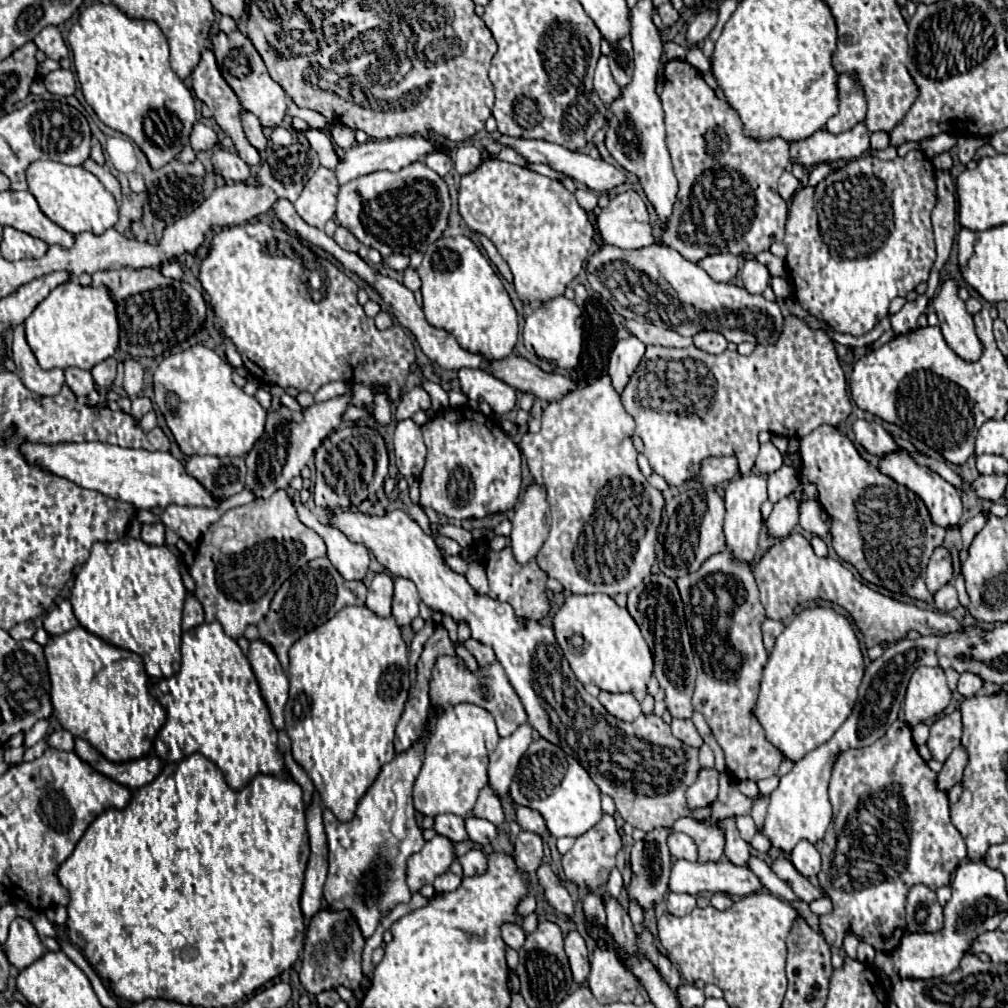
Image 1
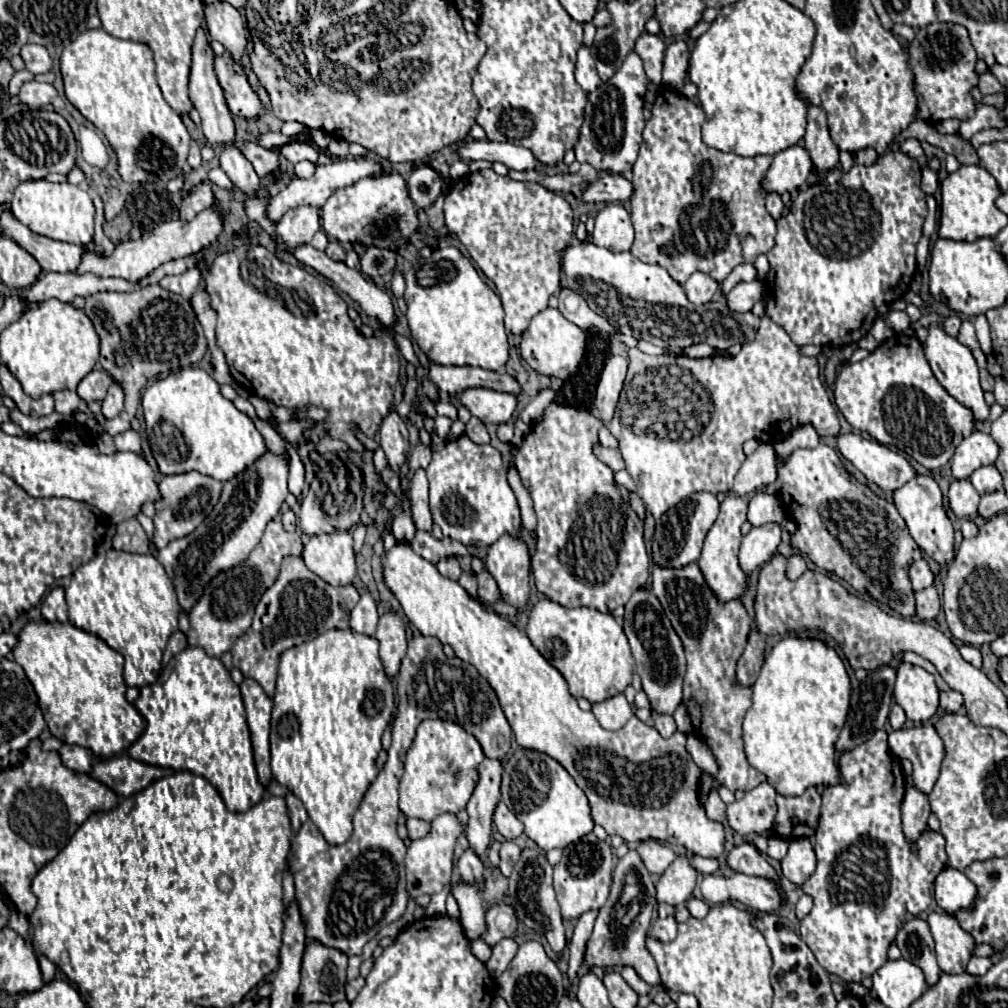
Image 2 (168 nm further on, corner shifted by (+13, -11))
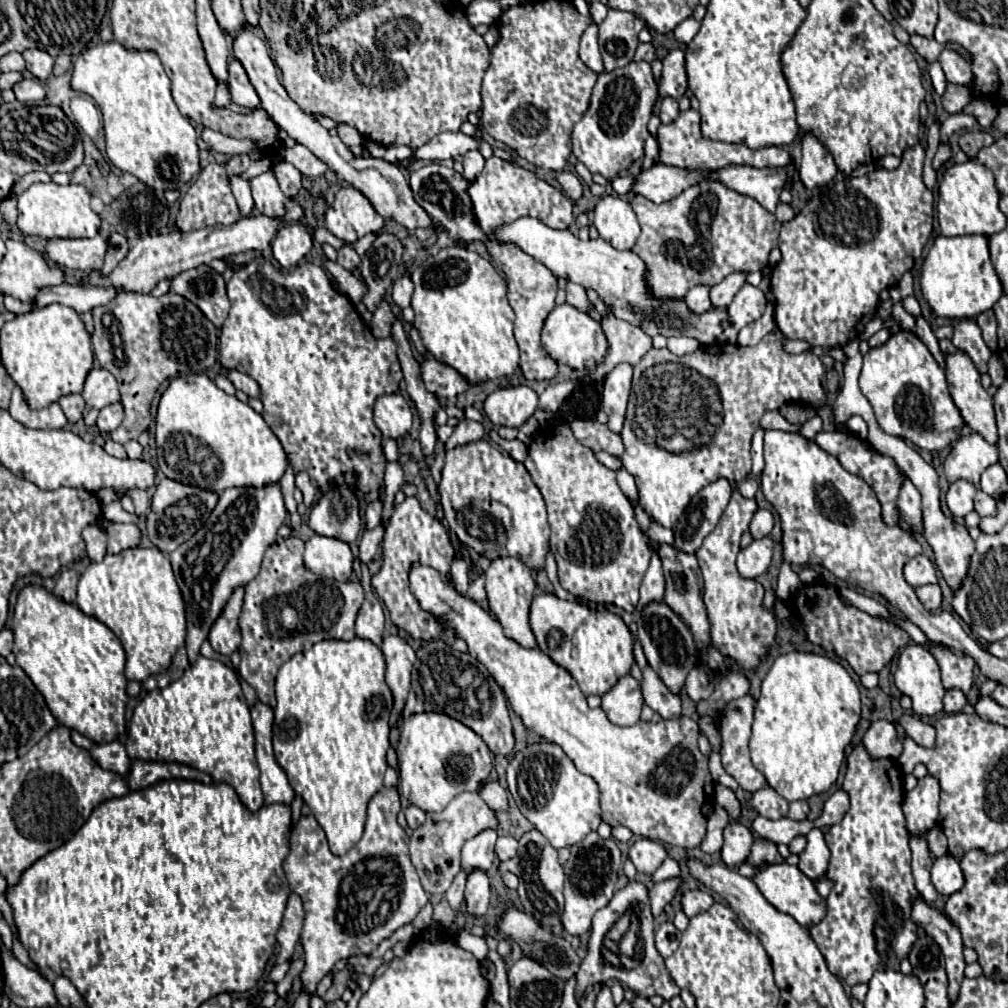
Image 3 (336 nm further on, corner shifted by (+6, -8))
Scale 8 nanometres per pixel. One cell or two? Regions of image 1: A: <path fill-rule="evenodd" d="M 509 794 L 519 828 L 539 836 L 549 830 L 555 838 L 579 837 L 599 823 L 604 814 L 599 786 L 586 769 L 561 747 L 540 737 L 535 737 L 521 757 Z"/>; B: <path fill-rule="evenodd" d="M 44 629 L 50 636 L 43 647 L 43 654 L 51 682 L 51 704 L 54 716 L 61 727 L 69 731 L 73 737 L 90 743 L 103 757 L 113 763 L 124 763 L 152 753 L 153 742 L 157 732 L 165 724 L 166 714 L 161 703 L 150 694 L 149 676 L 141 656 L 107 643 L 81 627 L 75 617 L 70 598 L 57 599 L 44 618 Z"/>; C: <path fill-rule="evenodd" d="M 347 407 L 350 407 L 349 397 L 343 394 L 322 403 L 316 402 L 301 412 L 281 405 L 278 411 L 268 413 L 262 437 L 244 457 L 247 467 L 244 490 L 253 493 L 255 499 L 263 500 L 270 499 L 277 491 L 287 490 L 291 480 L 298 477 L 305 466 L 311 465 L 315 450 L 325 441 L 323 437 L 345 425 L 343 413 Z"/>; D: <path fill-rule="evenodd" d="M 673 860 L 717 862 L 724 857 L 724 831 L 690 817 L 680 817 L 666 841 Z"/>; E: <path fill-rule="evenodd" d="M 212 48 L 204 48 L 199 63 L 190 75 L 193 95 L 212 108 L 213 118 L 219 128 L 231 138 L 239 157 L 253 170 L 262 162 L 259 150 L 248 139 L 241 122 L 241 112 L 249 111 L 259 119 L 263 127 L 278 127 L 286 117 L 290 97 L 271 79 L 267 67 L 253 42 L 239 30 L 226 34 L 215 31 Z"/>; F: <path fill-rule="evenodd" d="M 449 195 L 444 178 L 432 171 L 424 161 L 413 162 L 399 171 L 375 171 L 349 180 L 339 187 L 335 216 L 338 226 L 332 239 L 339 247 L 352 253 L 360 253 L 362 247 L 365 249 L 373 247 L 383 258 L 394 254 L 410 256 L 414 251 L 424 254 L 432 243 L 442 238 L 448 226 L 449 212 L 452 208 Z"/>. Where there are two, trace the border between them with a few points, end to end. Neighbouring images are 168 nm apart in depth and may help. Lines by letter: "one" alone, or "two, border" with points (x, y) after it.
A: two, border (515, 807), (517, 805), (524, 805), (536, 810), (544, 820), (547, 830)
B: two, border (78, 626), (64, 632), (50, 636)
C: one
D: two, border (672, 832), (684, 832), (692, 840), (696, 847), (696, 860)
E: two, border (212, 48), (211, 50), (220, 74), (237, 97), (243, 109)
F: two, border (338, 225), (344, 226), (362, 246)

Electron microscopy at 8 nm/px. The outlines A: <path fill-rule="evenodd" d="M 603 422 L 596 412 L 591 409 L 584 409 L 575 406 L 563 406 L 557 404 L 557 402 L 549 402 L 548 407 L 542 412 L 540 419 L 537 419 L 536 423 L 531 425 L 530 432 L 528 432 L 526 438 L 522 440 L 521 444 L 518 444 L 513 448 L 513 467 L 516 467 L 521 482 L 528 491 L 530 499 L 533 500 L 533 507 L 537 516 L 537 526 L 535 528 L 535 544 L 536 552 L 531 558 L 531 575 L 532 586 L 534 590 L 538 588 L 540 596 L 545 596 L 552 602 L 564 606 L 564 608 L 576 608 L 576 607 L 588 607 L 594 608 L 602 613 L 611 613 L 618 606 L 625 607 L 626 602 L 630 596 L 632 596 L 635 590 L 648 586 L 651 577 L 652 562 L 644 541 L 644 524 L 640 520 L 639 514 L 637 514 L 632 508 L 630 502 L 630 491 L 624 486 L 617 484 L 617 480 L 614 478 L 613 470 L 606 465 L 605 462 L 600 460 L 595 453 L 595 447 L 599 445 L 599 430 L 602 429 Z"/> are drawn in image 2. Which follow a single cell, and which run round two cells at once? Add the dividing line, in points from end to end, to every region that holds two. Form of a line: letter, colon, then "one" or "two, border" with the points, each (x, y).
A: one

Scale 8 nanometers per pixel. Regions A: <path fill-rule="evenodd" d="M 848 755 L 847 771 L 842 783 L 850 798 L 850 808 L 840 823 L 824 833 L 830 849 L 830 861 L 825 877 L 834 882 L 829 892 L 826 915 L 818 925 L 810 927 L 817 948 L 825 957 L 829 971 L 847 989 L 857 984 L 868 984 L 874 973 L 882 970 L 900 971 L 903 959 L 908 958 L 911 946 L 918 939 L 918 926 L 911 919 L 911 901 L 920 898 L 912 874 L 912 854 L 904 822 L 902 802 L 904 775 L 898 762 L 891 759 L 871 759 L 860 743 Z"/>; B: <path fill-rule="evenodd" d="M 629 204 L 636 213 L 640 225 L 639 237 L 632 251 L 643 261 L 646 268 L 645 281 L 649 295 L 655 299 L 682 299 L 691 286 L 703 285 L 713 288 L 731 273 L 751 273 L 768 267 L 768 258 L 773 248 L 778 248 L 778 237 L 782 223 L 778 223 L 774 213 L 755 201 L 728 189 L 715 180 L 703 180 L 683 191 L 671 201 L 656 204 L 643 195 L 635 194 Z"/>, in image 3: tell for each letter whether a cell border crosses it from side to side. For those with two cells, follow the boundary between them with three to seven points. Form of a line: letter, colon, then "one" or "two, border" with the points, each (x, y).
A: one
B: one

